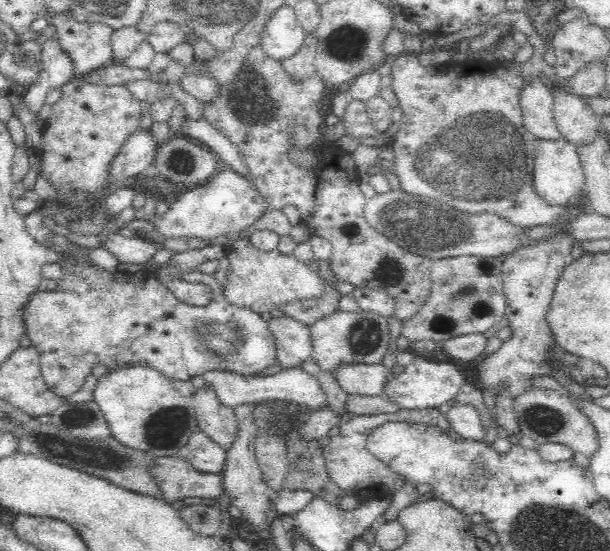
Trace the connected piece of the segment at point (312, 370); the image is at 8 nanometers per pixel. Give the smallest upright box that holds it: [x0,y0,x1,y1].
[297,357,347,417]

